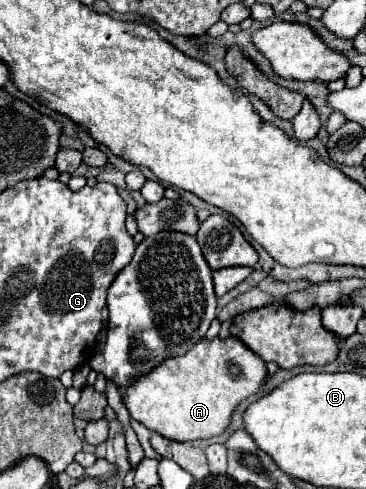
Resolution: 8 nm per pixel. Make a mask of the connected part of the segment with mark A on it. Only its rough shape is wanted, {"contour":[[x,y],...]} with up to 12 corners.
{"contour":[[235,335],[201,339],[123,391],[173,441],[227,429],[265,361]]}

